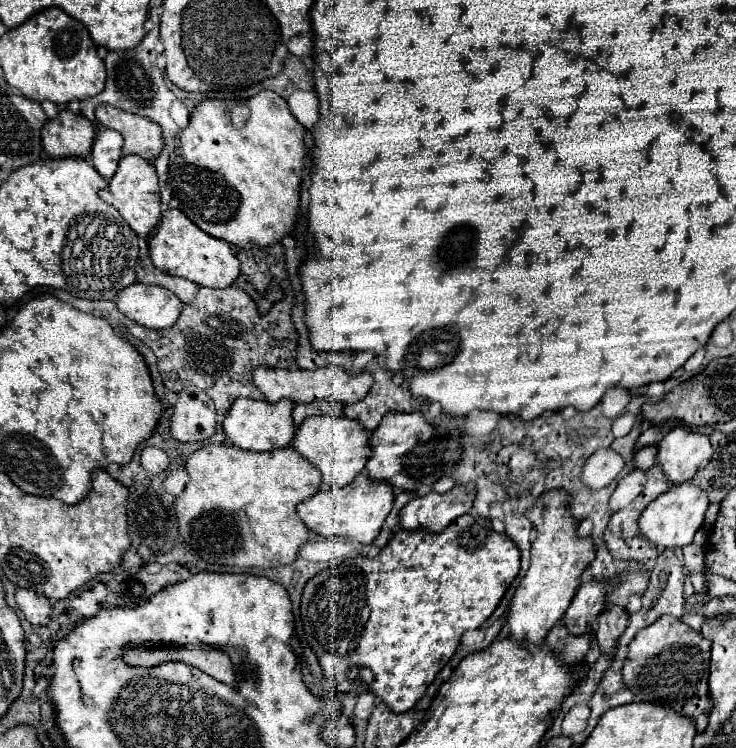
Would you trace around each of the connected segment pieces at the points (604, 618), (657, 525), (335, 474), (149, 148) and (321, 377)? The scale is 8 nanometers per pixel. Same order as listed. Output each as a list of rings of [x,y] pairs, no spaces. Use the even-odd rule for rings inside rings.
[[[612,606],[610,610],[604,610],[598,618],[598,628],[596,628],[596,638],[600,644],[600,650],[604,654],[614,654],[620,636],[624,634],[628,626],[628,614],[620,606]]]
[[[692,482],[672,486],[668,492],[664,492],[662,496],[658,496],[646,506],[646,510],[640,516],[640,530],[656,546],[662,546],[662,548],[686,546],[692,542],[694,534],[704,524],[704,514],[708,504],[710,504],[708,494],[702,488],[694,486]]]
[[[312,416],[306,418],[302,422],[302,426],[296,430],[296,438],[292,442],[292,446],[302,452],[304,458],[308,458],[308,462],[312,466],[316,466],[322,472],[324,484],[330,488],[342,488],[348,486],[356,474],[362,472],[364,464],[368,462],[368,458],[372,456],[372,448],[370,448],[370,434],[366,432],[366,428],[346,416]]]
[[[100,106],[96,108],[96,120],[104,128],[112,128],[124,136],[124,148],[122,154],[138,154],[144,160],[156,160],[164,148],[162,128],[142,116],[112,108],[112,106]]]
[[[260,366],[254,370],[254,384],[264,392],[268,402],[278,402],[282,398],[294,400],[294,402],[316,402],[316,400],[334,400],[342,404],[358,402],[366,398],[366,394],[372,388],[372,374],[370,372],[358,372],[348,374],[340,366],[324,366],[318,370],[300,370],[300,368],[270,368]]]

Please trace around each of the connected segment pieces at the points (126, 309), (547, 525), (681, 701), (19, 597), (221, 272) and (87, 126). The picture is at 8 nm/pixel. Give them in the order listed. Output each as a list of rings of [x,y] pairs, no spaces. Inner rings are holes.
[[[140,282],[120,292],[116,304],[124,316],[154,330],[166,330],[174,326],[182,312],[182,302],[176,294],[164,290],[162,286]]]
[[[548,490],[526,512],[528,520],[536,530],[536,538],[530,550],[532,560],[528,574],[516,588],[516,594],[510,602],[506,626],[510,630],[510,636],[524,638],[532,644],[540,644],[550,628],[564,616],[580,586],[582,572],[596,556],[596,546],[592,538],[578,536],[578,522],[568,510],[568,504],[570,496],[566,490]]]
[[[662,616],[654,624],[642,628],[636,638],[628,646],[628,660],[624,664],[624,682],[634,692],[636,702],[652,702],[658,706],[674,708],[680,714],[686,714],[698,724],[698,732],[704,732],[708,726],[708,714],[712,710],[712,700],[708,692],[708,676],[710,676],[710,648],[712,642],[708,642],[700,632],[686,626],[682,620],[674,616]]]
[[[20,588],[16,592],[16,602],[18,602],[18,608],[24,612],[26,620],[32,624],[32,626],[46,626],[50,622],[50,610],[52,610],[52,604],[46,596],[40,596],[32,590],[24,590]]]
[[[166,210],[156,234],[150,238],[150,258],[156,268],[172,276],[188,278],[198,286],[226,288],[240,276],[240,262],[228,242],[208,236],[196,228],[180,210]]]
[[[60,110],[60,116],[48,120],[42,132],[42,144],[52,158],[86,158],[92,152],[96,130],[82,114]]]

